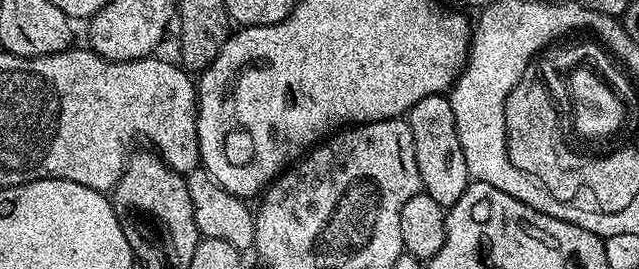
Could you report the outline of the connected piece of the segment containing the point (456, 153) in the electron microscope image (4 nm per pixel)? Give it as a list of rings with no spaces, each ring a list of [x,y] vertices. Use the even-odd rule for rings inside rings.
[[[448,95],[428,96],[415,102],[415,106],[407,113],[407,119],[411,126],[411,134],[415,138],[415,162],[419,162],[422,189],[431,198],[435,198],[435,202],[439,202],[448,210],[462,197],[471,180],[462,146],[459,145],[458,128],[455,126],[455,116]]]

